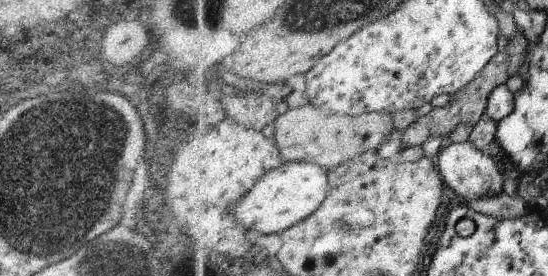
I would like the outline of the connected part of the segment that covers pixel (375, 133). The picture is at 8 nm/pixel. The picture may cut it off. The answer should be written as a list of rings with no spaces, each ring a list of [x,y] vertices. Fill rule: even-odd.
[[[311,102],[304,107],[288,110],[278,118],[275,126],[275,140],[285,162],[315,161],[328,170],[358,159],[368,152],[377,152],[383,146],[385,138],[389,139],[396,132],[395,118],[386,112],[372,112],[360,117],[331,115]]]

